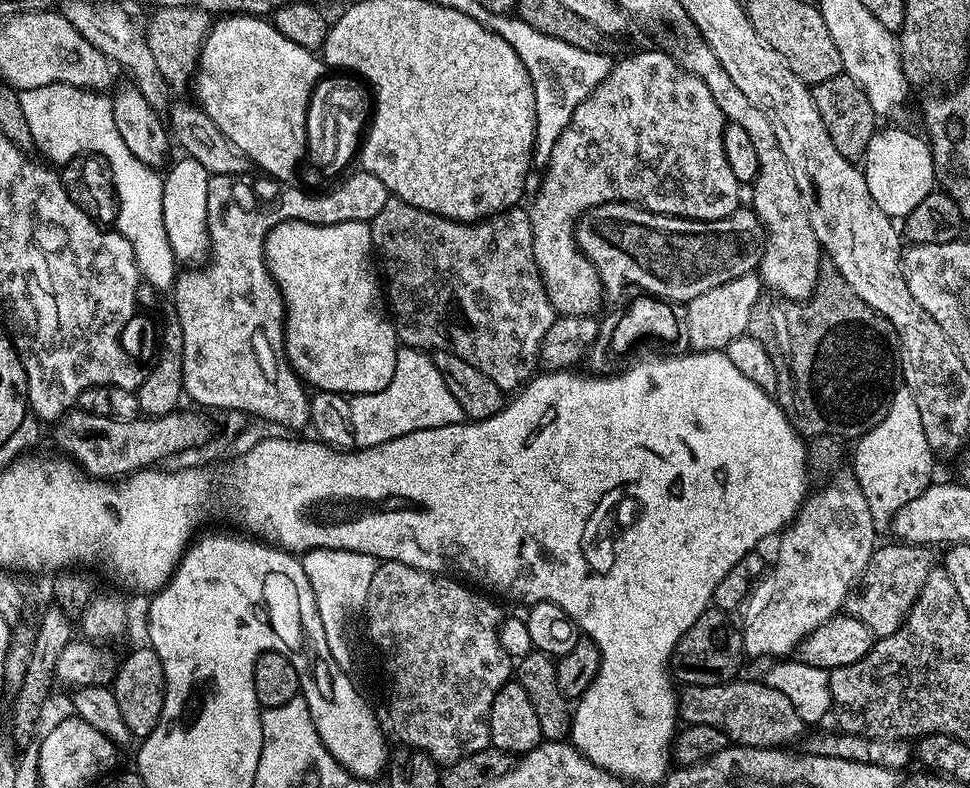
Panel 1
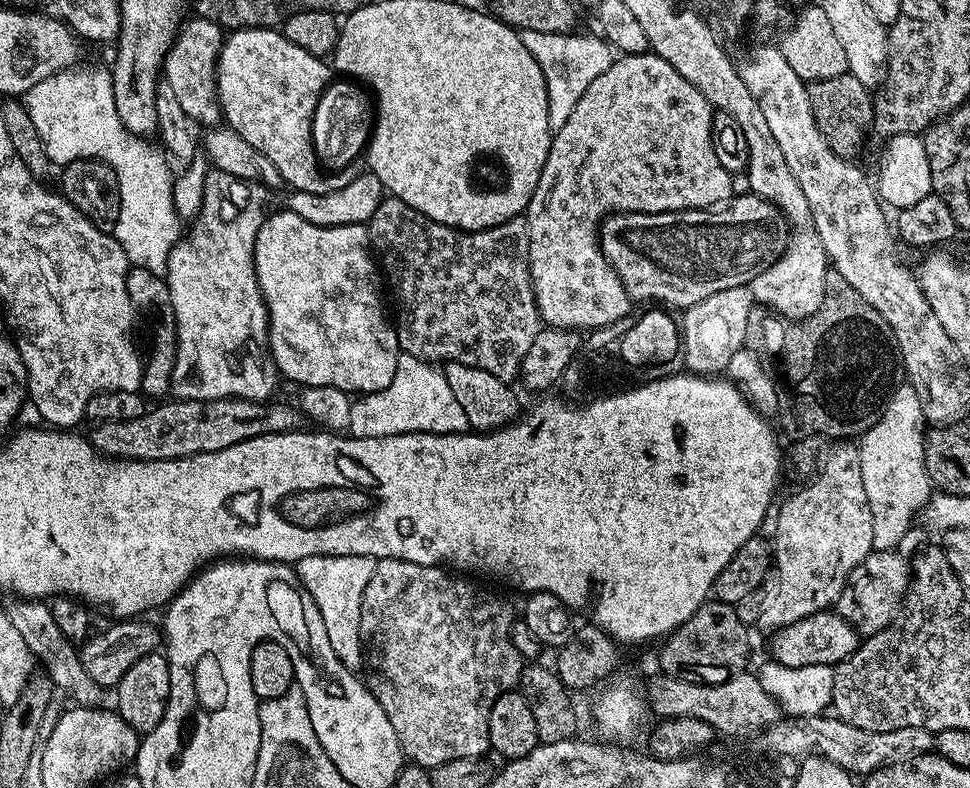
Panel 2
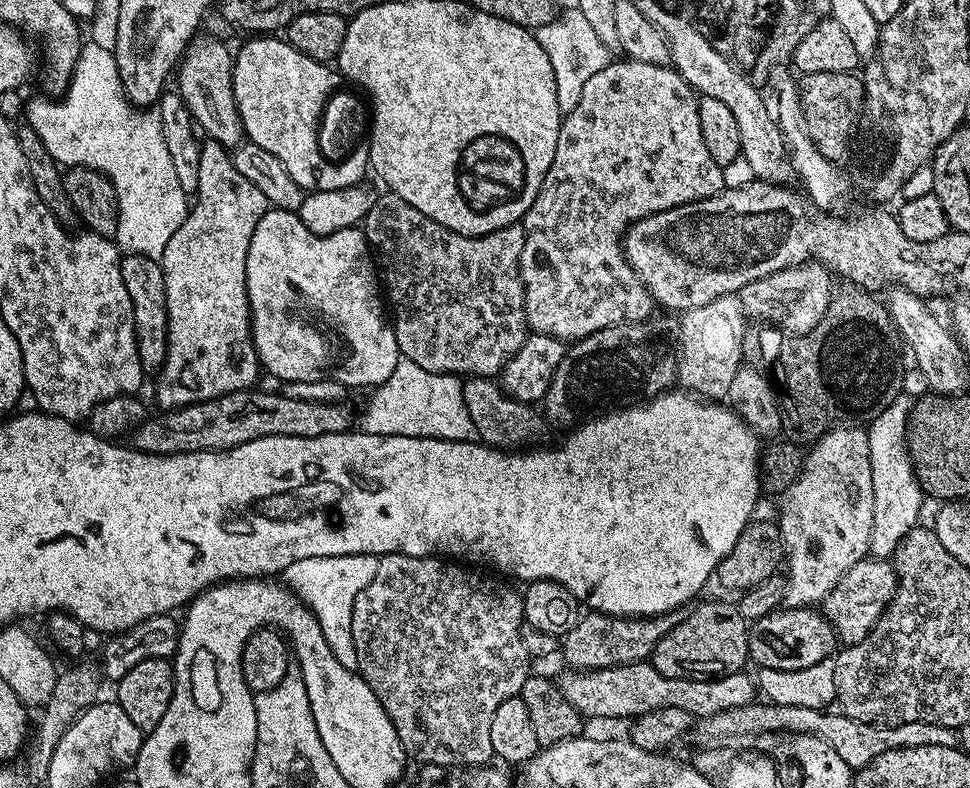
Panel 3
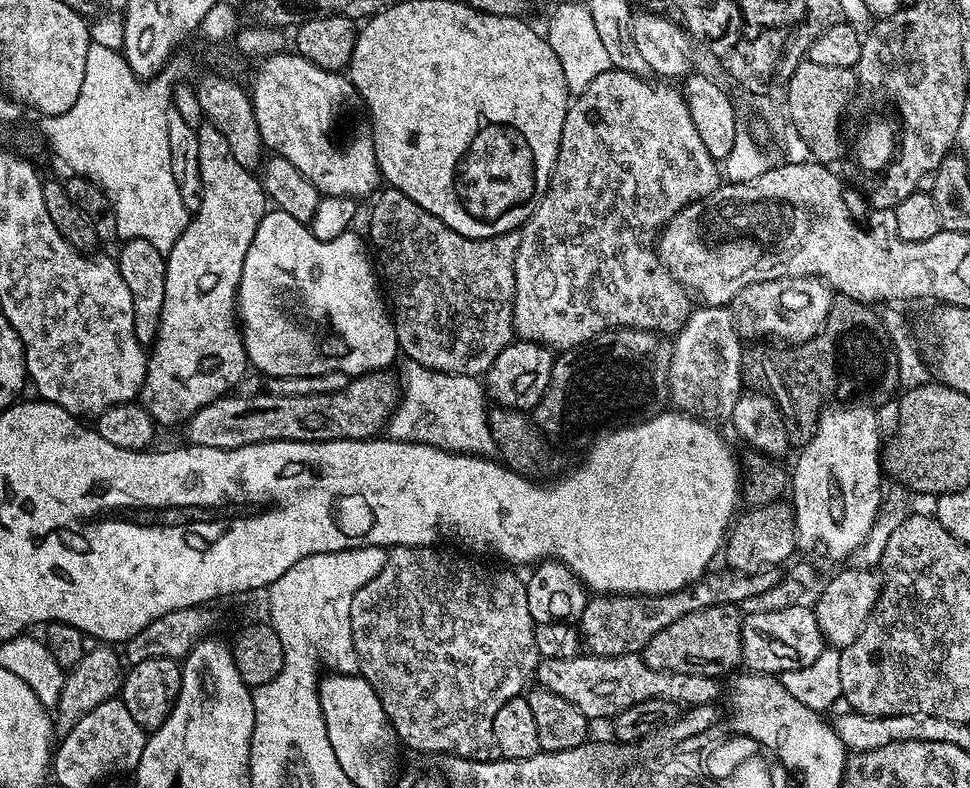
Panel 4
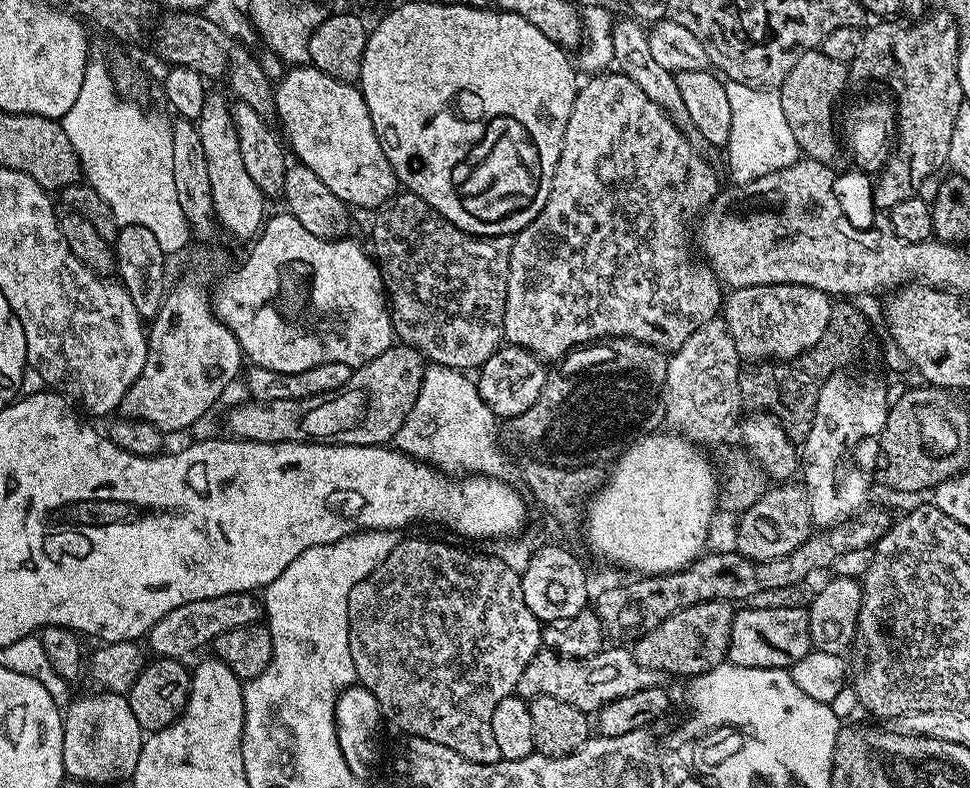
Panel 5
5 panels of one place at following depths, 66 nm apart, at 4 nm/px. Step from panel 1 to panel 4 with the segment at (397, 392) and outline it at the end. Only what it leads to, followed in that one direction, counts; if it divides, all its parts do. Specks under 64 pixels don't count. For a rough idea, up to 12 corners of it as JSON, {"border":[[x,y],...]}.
{"border":[[405,365],[387,439],[495,457],[474,376]]}

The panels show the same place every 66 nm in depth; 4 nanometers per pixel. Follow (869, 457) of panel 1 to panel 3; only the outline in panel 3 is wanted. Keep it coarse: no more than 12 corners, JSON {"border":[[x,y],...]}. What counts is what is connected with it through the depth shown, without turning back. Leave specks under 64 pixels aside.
{"border":[[901,394],[866,431],[874,480],[868,556],[887,560],[921,523]]}

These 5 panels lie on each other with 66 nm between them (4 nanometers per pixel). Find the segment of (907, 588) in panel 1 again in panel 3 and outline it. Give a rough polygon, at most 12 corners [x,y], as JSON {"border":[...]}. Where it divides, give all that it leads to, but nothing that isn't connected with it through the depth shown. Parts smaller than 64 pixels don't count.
{"border":[[865,558],[822,602],[841,645],[862,642],[888,609],[891,559]]}

